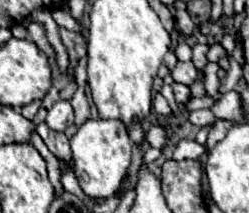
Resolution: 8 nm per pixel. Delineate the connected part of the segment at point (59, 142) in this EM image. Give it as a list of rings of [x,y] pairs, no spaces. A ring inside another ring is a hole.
[[[39,123],[37,125],[37,133],[41,135],[41,139],[45,141],[45,145],[49,147],[49,151],[55,157],[61,157],[61,159],[65,159],[69,163],[71,149],[69,149],[69,139],[65,137],[65,133],[57,133],[57,131],[49,129],[45,123]]]

